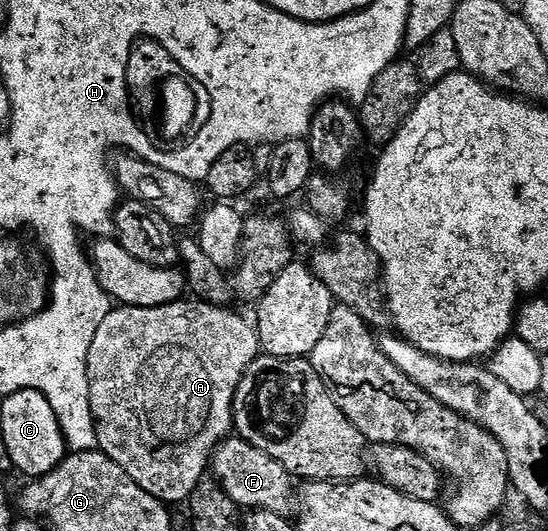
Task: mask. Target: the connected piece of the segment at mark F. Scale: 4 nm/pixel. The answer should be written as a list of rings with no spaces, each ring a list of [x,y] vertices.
[[[227,437],[218,444],[212,456],[212,479],[239,509],[271,511],[277,515],[288,512],[289,507],[291,510],[292,476],[279,463],[260,453],[260,449],[237,437]]]

